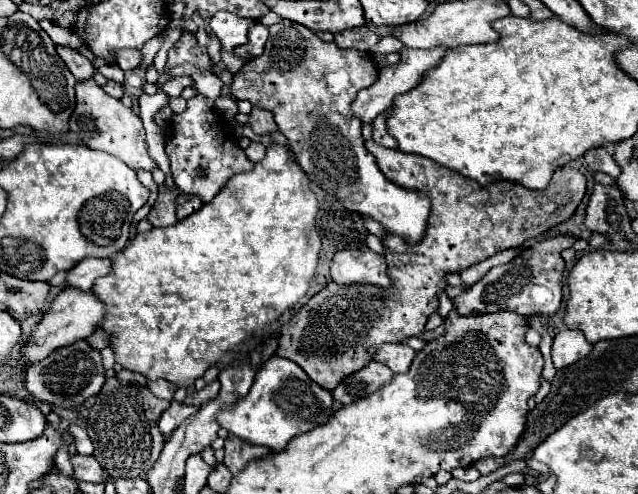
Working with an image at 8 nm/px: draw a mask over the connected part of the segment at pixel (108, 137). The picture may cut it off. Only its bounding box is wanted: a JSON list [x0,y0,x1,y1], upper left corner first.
[69,79,157,171]

